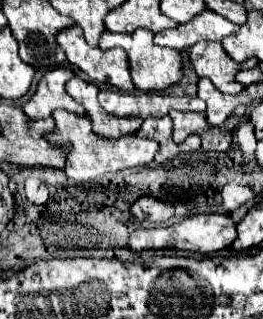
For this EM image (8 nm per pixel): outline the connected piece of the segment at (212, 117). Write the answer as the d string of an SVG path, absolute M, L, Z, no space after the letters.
M199 79L199 97L207 103L207 121L215 127L223 125L223 121L237 107L237 97L221 93L209 79Z

